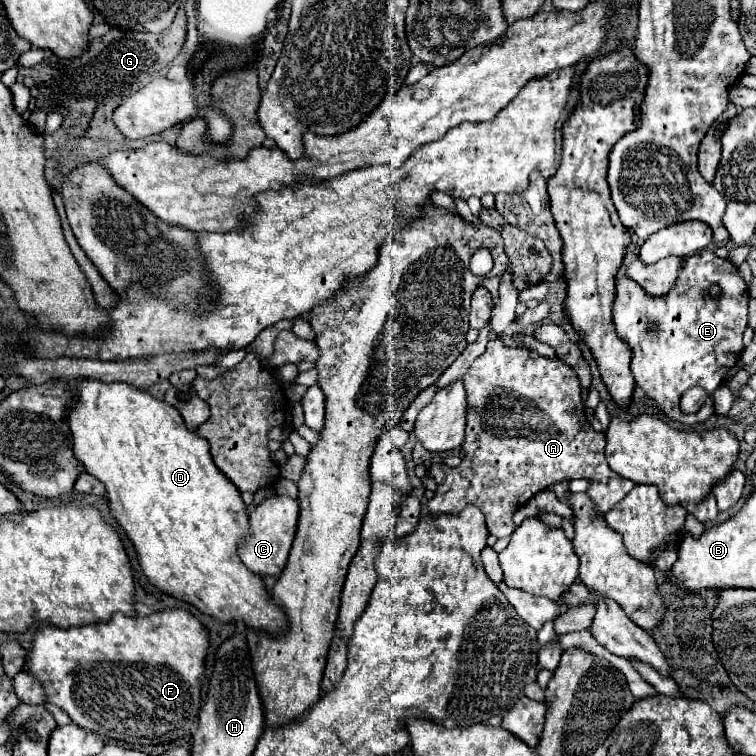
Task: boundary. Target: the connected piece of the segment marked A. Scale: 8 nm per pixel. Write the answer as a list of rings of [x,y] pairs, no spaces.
[[[494,339],[494,341],[488,343],[484,355],[480,355],[480,357],[470,365],[470,369],[466,371],[466,375],[464,375],[460,381],[464,383],[466,399],[468,399],[468,425],[466,425],[466,437],[464,437],[464,445],[462,445],[462,447],[464,447],[464,459],[462,459],[462,463],[460,463],[458,467],[454,467],[454,469],[450,469],[450,467],[438,467],[438,463],[432,465],[432,477],[434,477],[434,481],[436,481],[438,487],[436,487],[434,499],[428,503],[430,515],[458,513],[458,511],[462,511],[464,507],[474,505],[474,507],[478,507],[478,509],[484,513],[484,517],[486,517],[486,527],[488,527],[488,533],[490,533],[490,535],[494,535],[494,537],[510,537],[510,535],[512,535],[512,529],[514,529],[514,523],[512,523],[514,511],[516,511],[518,507],[522,507],[522,505],[524,505],[530,497],[534,497],[538,491],[544,491],[544,489],[552,487],[552,485],[558,483],[560,479],[580,479],[580,477],[590,479],[592,485],[590,485],[590,489],[588,489],[588,495],[592,497],[592,501],[594,501],[594,505],[596,505],[596,509],[598,509],[600,513],[608,513],[608,511],[610,511],[616,503],[620,503],[620,501],[628,495],[628,491],[634,487],[632,481],[616,475],[616,473],[608,467],[606,457],[604,457],[604,433],[596,433],[596,431],[592,429],[592,425],[586,421],[586,417],[584,417],[584,407],[582,407],[580,379],[578,379],[576,371],[574,371],[570,365],[566,365],[562,359],[558,359],[558,357],[544,357],[544,355],[532,351],[532,349],[526,349],[526,347],[508,347],[502,339]]]

